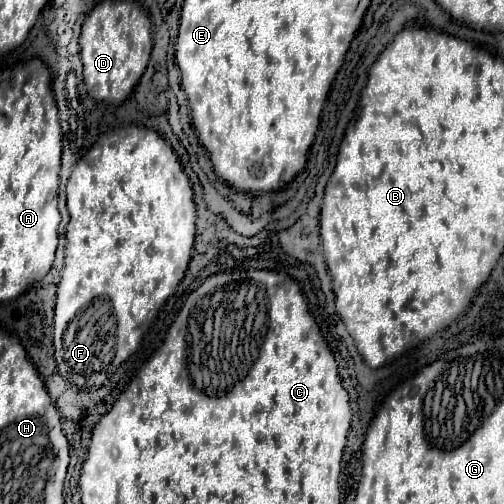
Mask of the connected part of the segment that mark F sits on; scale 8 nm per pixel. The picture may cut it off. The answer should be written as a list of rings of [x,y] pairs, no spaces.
[[[137,126],[127,128],[113,128],[111,132],[105,132],[97,144],[73,166],[73,172],[67,182],[67,210],[71,214],[71,220],[67,224],[67,250],[65,250],[65,268],[61,274],[59,290],[57,290],[57,304],[55,304],[55,326],[53,326],[53,346],[55,346],[55,362],[57,372],[67,378],[71,384],[75,384],[81,390],[91,390],[103,386],[115,370],[139,348],[145,332],[157,318],[161,306],[167,302],[169,296],[175,294],[175,288],[183,280],[187,272],[187,264],[191,260],[191,250],[196,235],[196,207],[193,204],[193,192],[189,186],[189,180],[179,164],[177,154],[171,150],[171,146],[153,130],[139,130]]]

